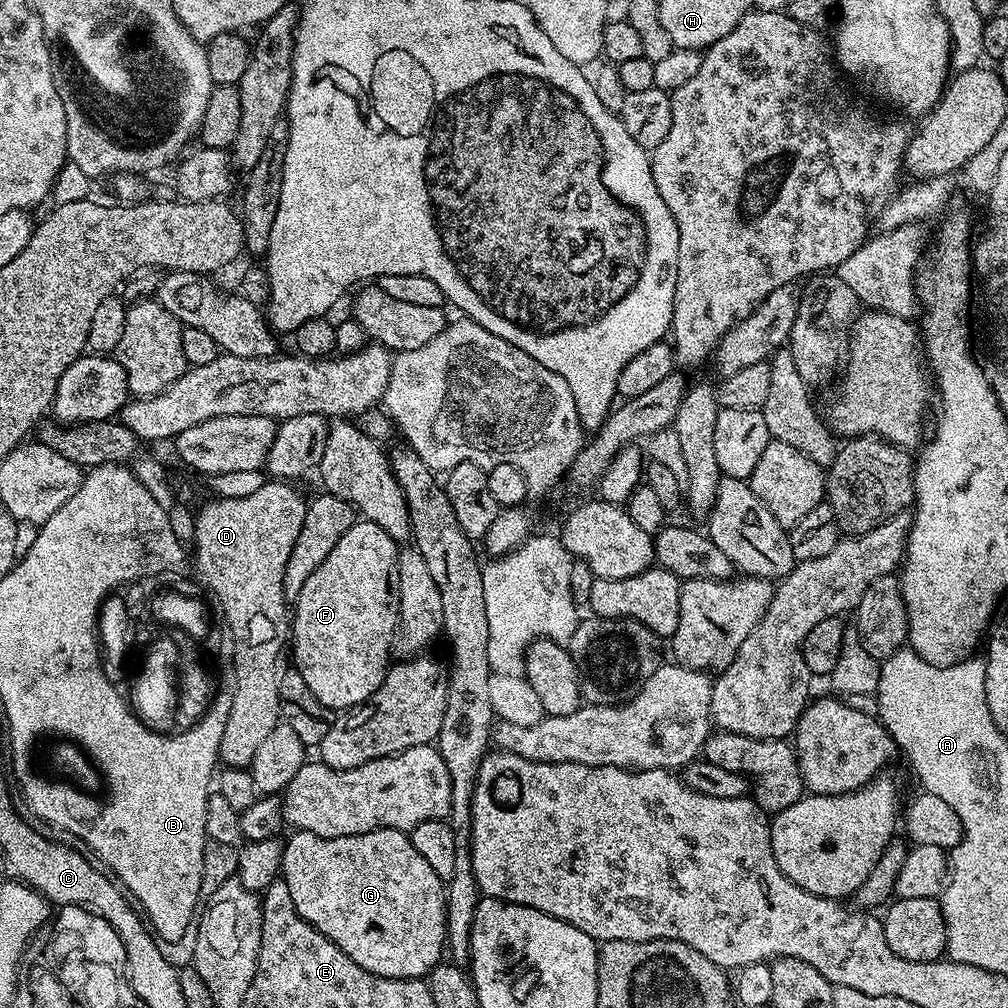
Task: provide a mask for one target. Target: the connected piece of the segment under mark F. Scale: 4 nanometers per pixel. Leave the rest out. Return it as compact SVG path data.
M363 518L357 519L356 524L350 526L350 530L346 530L346 534L342 534L342 538L338 538L338 546L334 546L334 550L330 550L330 554L326 554L326 562L322 562L322 566L318 566L318 570L314 570L314 574L310 574L310 578L306 578L306 586L302 586L302 594L298 594L298 598L294 602L294 611L290 616L290 652L292 648L292 656L296 659L294 667L305 679L306 686L310 688L314 698L328 709L343 710L352 708L356 704L363 704L384 685L384 675L388 673L390 667L388 656L390 657L392 652L392 642L396 639L396 624L400 620L399 557L397 541L392 540L390 534L386 534L386 530L382 530L382 526Z

